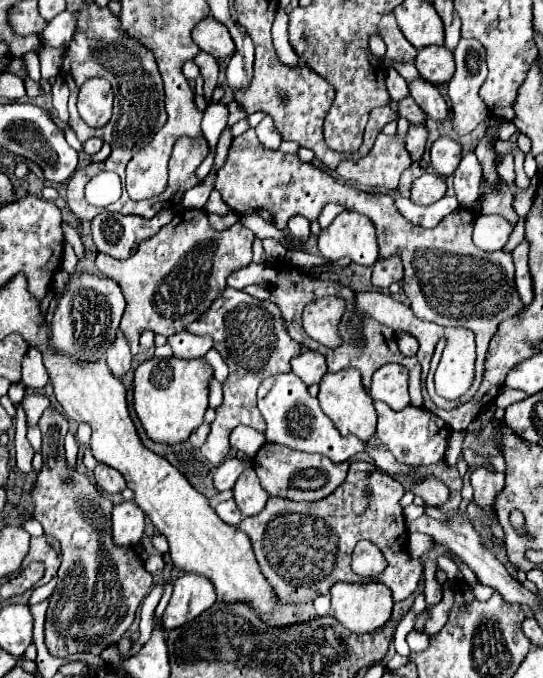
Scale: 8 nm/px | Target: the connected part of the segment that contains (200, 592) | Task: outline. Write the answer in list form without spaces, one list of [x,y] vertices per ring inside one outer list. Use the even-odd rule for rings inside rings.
[[[184,573],[174,581],[174,593],[162,617],[164,629],[172,631],[176,627],[182,627],[184,623],[196,619],[200,613],[212,607],[214,601],[216,593],[208,579],[204,579],[202,575]]]

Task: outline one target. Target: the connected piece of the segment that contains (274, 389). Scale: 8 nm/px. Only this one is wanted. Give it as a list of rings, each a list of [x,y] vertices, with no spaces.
[[[292,373],[276,375],[272,379],[266,379],[258,389],[258,409],[266,421],[266,439],[270,443],[280,443],[298,451],[308,453],[322,453],[328,459],[340,463],[348,461],[358,451],[366,449],[358,439],[342,437],[332,421],[320,411],[318,399],[310,397],[306,391],[306,385]]]

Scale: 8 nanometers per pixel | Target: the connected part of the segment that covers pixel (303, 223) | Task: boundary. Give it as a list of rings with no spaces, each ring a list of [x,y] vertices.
[[[300,215],[292,217],[288,221],[288,233],[290,233],[292,239],[296,239],[300,243],[306,243],[308,237],[310,237],[310,223],[308,223],[308,219],[304,219]]]

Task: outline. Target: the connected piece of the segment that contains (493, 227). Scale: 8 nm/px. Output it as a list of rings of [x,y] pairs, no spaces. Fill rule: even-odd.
[[[478,215],[474,225],[474,243],[482,251],[500,251],[508,243],[512,231],[512,223],[500,215]]]

